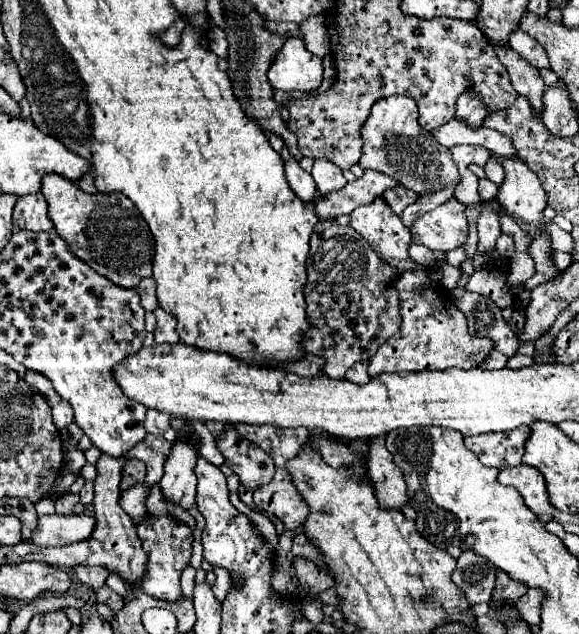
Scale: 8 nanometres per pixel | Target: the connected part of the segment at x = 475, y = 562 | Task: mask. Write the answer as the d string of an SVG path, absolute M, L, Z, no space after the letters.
M463 551L453 571L453 583L465 591L469 603L489 603L495 591L495 573L497 567L489 559L475 551Z

